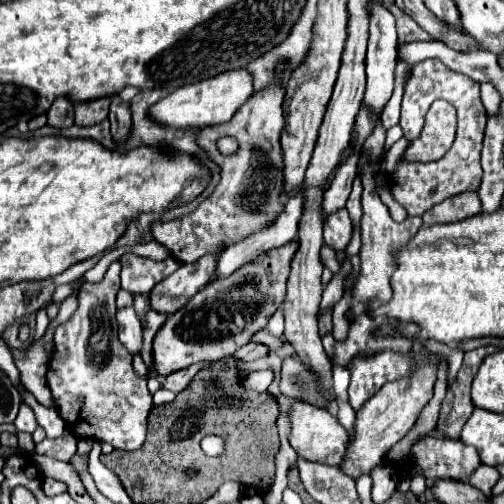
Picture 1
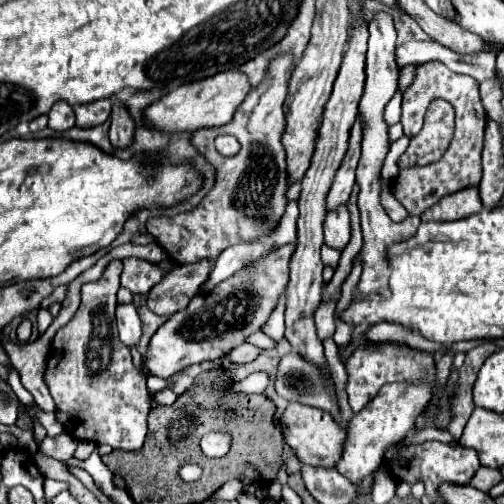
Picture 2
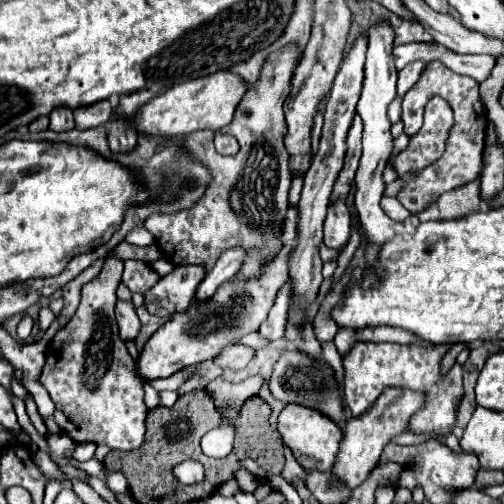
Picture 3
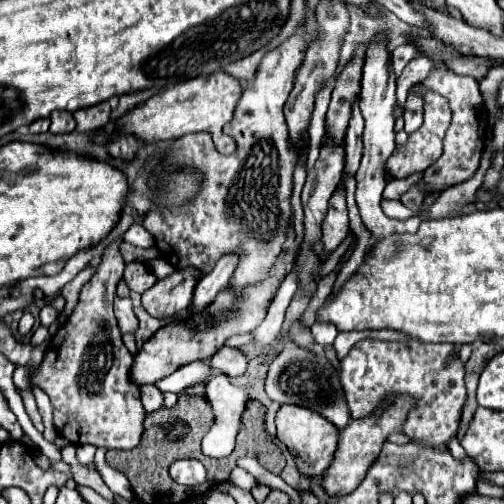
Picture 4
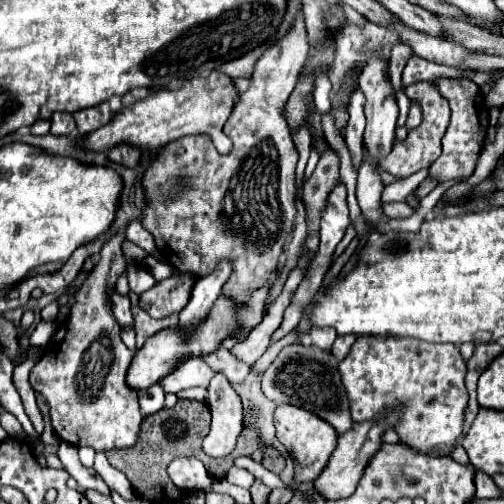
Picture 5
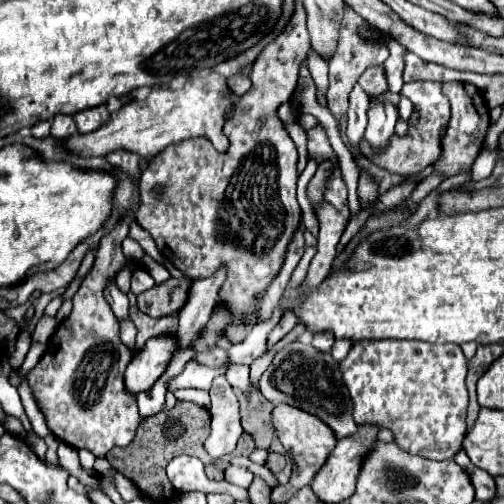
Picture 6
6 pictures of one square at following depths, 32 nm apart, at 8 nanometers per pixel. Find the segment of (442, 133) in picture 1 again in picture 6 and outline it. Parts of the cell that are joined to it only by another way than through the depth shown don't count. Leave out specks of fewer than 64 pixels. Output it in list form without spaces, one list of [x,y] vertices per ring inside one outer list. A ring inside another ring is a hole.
[[[418,80],[412,86],[408,82],[408,84],[402,86],[400,94],[406,96],[414,104],[414,110],[418,112],[418,122],[410,124],[408,132],[404,136],[392,134],[392,140],[388,140],[384,150],[374,150],[362,138],[360,140],[360,152],[362,152],[364,158],[374,162],[376,166],[406,178],[406,176],[422,172],[424,168],[428,168],[430,164],[434,164],[440,158],[440,138],[438,138],[438,134],[444,128],[444,124],[450,120],[450,102],[442,92],[442,82],[430,82],[430,80]]]

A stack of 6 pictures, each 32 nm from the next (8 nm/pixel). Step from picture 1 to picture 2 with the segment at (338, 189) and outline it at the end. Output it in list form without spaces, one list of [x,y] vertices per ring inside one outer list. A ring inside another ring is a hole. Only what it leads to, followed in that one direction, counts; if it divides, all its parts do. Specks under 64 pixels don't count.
[[[356,118],[352,130],[350,130],[350,140],[348,140],[348,152],[344,156],[344,162],[340,166],[340,170],[336,172],[334,184],[328,192],[328,210],[336,208],[338,204],[346,204],[354,186],[354,172],[360,160],[360,140],[362,140],[362,124],[360,118]]]

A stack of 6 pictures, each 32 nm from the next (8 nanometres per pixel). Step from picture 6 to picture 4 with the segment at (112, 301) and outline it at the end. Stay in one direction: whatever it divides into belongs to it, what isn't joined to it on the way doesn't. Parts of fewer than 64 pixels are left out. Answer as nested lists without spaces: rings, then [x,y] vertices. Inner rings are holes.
[[[116,296],[114,298],[114,314],[116,314],[116,320],[118,320],[118,326],[122,332],[134,332],[138,328],[138,320],[132,312],[132,302],[130,298],[120,298]]]

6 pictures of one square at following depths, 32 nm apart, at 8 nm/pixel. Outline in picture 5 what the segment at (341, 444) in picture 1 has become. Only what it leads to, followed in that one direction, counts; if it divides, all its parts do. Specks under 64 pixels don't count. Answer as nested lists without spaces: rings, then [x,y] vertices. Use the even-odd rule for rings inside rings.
[[[280,404],[274,412],[274,426],[276,426],[276,436],[278,440],[286,446],[286,450],[294,456],[296,460],[296,472],[294,472],[294,484],[304,484],[312,482],[318,472],[328,464],[328,458],[332,450],[336,448],[336,430],[328,426],[324,420],[314,416],[312,412],[306,412],[296,406]]]

